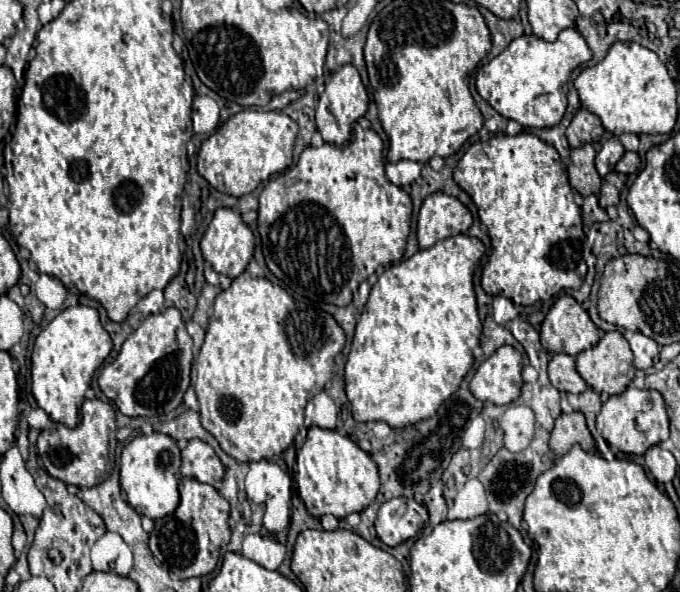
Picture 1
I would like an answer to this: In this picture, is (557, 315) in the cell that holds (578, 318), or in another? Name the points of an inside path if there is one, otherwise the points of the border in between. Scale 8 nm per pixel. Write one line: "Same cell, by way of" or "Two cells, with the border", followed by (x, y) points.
Same cell, by way of (557, 324)

